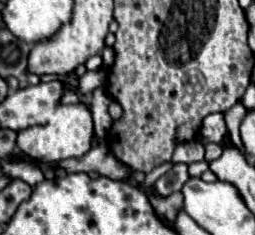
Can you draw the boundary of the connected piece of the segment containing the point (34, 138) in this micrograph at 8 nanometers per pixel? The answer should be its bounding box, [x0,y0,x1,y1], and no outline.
[16,103,94,161]

